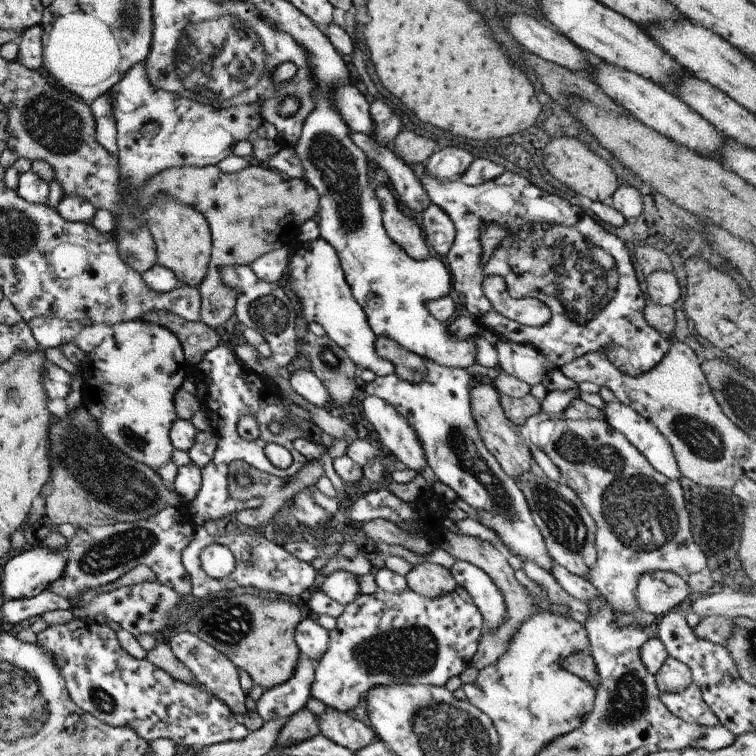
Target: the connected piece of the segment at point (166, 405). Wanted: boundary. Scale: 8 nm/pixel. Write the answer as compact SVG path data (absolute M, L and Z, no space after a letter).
M35 316L28 320L26 325L40 351L46 348L59 348L70 342L83 349L83 360L77 365L83 380L80 389L81 406L96 422L98 431L109 444L123 451L123 454L131 460L144 464L154 471L170 461L173 445L170 443L168 432L176 419L173 395L188 377L188 367L183 361L184 348L170 330L141 319L107 326L93 323L83 325L80 320Z

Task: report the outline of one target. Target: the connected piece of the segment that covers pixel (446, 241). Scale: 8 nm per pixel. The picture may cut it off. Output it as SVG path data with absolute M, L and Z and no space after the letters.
M431 202L421 211L421 220L426 245L436 252L437 256L443 256L454 239L453 223L443 210Z

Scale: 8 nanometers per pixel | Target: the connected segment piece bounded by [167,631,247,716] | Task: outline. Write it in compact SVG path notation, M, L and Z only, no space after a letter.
M177 632L167 639L167 644L175 658L194 676L197 683L201 684L213 696L216 696L235 715L242 715L245 711L246 694L241 691L237 680L235 665L220 652L205 644L199 637L190 632Z

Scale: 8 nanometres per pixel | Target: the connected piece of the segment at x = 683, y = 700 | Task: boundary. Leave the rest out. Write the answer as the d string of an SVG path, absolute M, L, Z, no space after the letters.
M695 683L687 685L680 693L661 693L658 697L668 712L685 722L704 727L718 723L715 713L703 702Z

